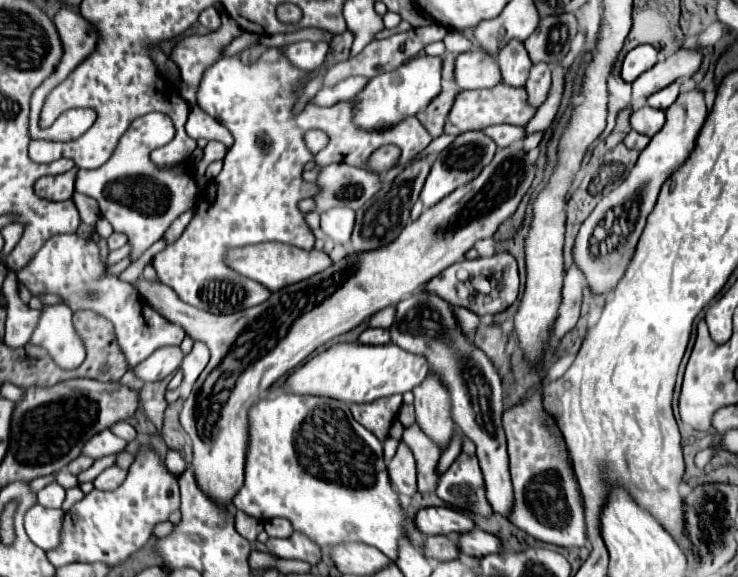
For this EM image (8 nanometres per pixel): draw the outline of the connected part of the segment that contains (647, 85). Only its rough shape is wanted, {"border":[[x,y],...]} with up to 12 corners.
{"border":[[698,47],[678,49],[634,83],[634,99],[692,77],[702,65]]}

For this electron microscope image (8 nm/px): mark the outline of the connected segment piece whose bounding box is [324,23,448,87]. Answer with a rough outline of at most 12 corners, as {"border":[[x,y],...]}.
{"border":[[442,25],[416,27],[374,39],[334,65],[324,85],[350,75],[372,79],[442,41]]}

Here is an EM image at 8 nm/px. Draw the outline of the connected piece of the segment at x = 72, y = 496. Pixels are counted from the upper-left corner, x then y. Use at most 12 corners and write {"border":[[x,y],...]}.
{"border":[[80,487],[66,491],[62,509],[68,511],[74,503],[82,501]]}

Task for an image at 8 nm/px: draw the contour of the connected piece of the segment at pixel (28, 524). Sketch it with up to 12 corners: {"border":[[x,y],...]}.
{"border":[[34,505],[24,515],[28,537],[44,551],[58,545],[62,509]]}

